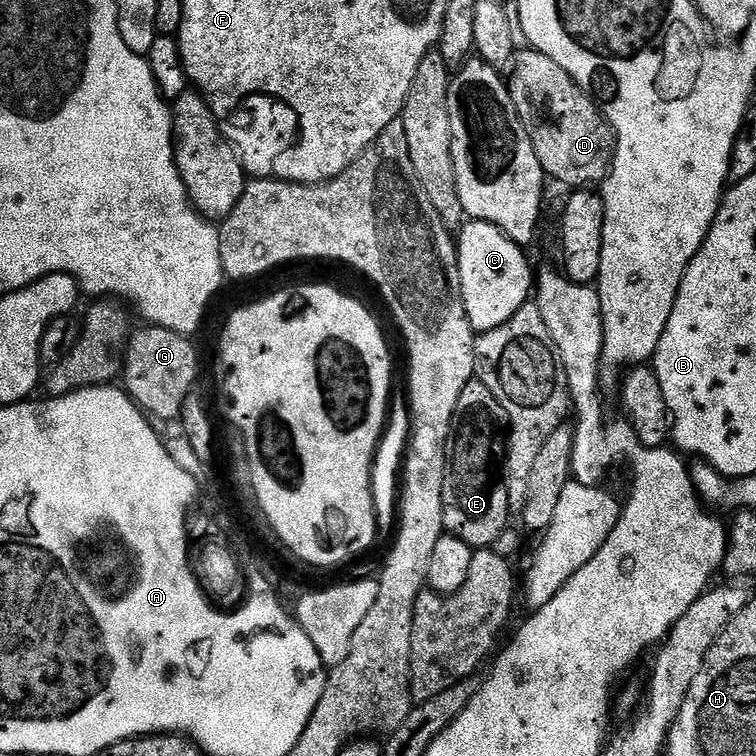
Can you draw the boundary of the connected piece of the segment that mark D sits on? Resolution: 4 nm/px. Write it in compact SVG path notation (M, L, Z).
M535 50L517 51L506 83L514 110L538 154L549 181L569 184L569 189L584 190L603 181L612 166L614 137L597 103L546 54Z

